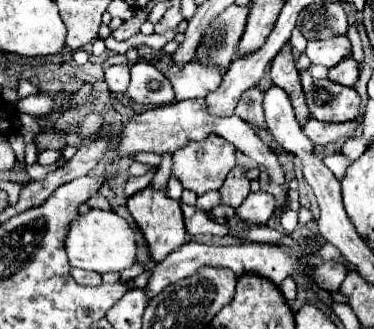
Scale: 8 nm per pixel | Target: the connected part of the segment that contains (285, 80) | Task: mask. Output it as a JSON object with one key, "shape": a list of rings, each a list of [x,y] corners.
{"shape":[[[290,42],[272,60],[270,76],[272,76],[276,86],[286,90],[286,94],[290,96],[290,102],[292,102],[292,106],[296,110],[298,122],[304,124],[310,114],[308,114],[308,108],[306,108],[306,98],[304,98],[304,92],[302,92],[302,82],[300,82],[298,70],[296,70],[296,62],[294,62],[294,56],[292,56]]]}

